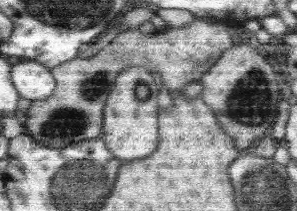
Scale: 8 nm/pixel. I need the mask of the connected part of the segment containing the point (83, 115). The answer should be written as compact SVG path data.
M195 21L187 28L175 28L153 36L143 36L139 30L127 30L108 45L102 45L97 56L76 57L53 68L57 89L45 100L32 101L30 107L22 112L25 133L53 148L66 148L70 144L97 139L103 134L104 107L108 96L122 72L129 67L145 66L151 74L161 74L165 89L181 92L183 86L203 79L217 59L238 44L229 22Z

